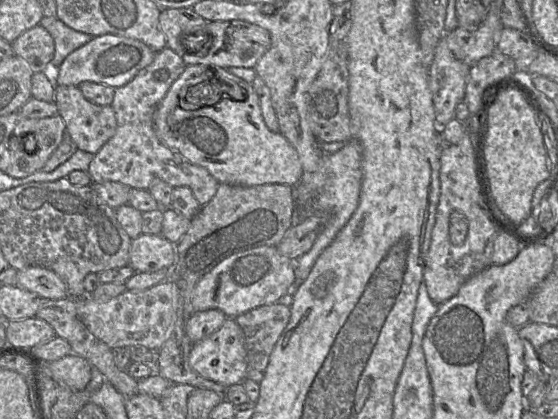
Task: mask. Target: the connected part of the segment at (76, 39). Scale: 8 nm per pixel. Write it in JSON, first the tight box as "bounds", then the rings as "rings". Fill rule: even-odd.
{"bounds":[40,16,93,71],"rings":[[[43,16],[40,24],[54,40],[54,56],[50,64],[50,70],[53,71],[61,65],[70,53],[93,38],[93,36],[69,28],[57,17]]]}

